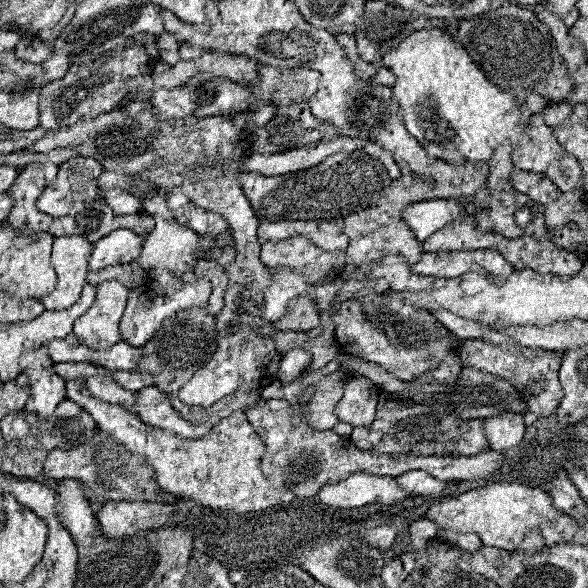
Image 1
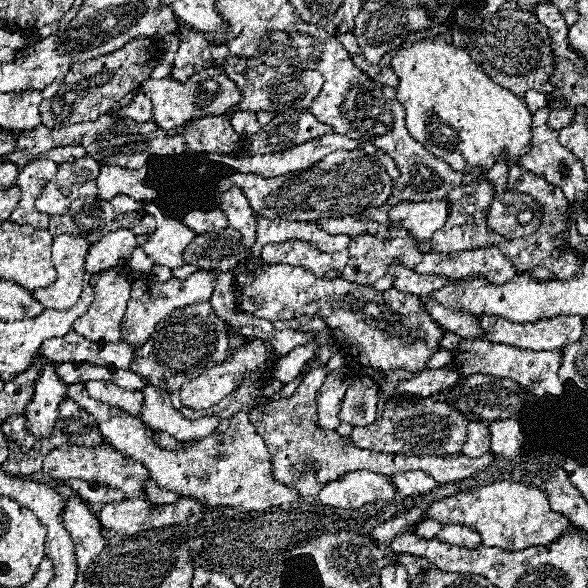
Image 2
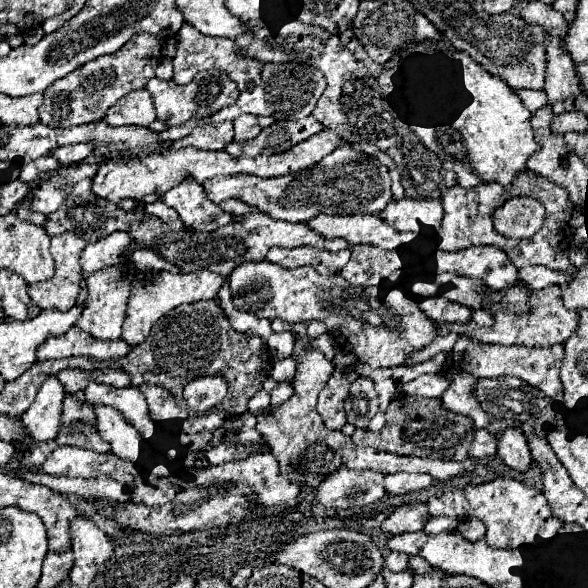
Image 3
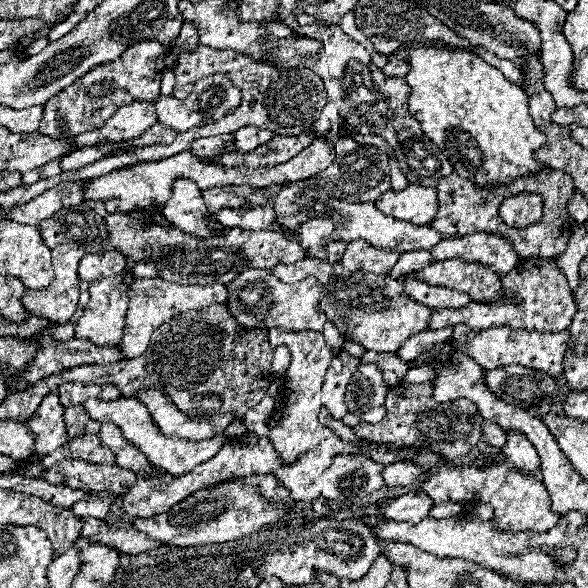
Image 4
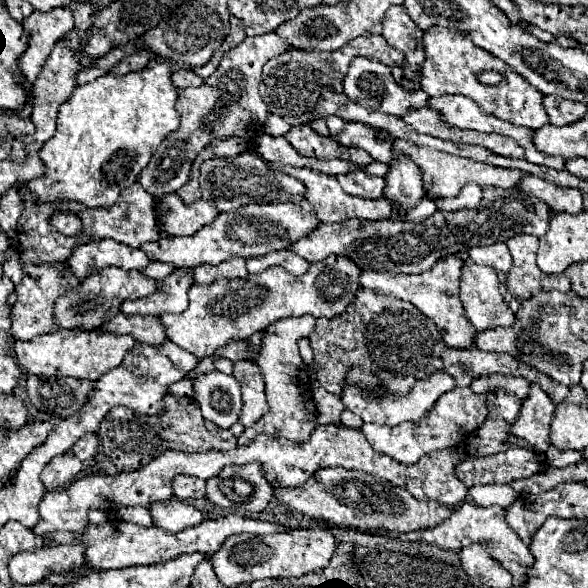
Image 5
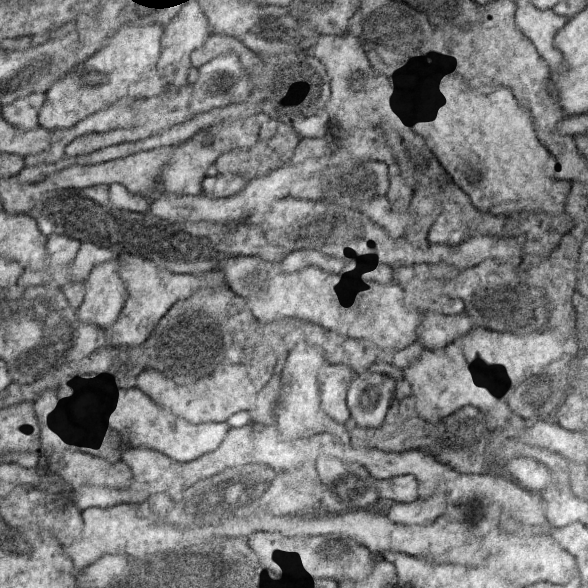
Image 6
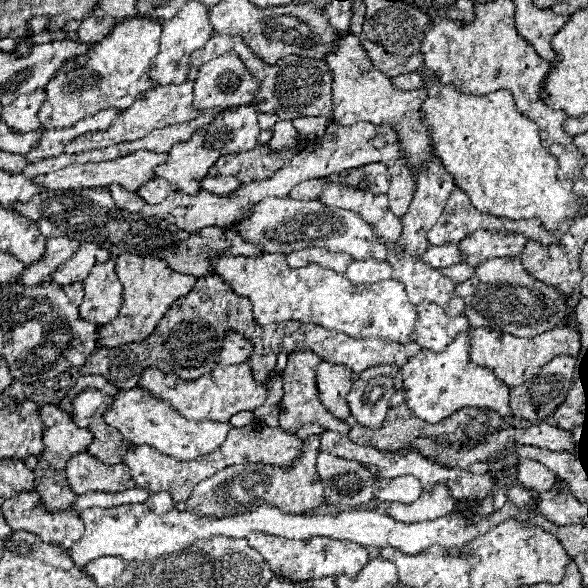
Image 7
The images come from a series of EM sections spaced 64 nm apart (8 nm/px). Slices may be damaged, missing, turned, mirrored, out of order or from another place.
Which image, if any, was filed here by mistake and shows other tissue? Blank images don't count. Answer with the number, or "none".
none

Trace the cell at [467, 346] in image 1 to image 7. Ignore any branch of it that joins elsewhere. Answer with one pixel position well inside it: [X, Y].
[515, 360]

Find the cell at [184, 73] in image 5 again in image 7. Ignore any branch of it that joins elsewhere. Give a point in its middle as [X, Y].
[414, 81]

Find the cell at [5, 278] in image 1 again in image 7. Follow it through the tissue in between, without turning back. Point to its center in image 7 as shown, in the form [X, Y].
[5, 231]

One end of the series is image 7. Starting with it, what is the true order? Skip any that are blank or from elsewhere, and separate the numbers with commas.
7, 6, 5, 4, 3, 2, 1

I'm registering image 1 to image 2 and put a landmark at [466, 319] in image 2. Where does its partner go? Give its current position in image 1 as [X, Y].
[466, 319]

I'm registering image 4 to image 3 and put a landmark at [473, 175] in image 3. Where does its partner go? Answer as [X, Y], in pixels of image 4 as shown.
[473, 164]

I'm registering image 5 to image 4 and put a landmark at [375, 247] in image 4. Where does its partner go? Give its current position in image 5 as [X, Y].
[212, 258]

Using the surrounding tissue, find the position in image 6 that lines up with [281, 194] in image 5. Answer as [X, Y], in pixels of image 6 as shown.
[306, 194]

